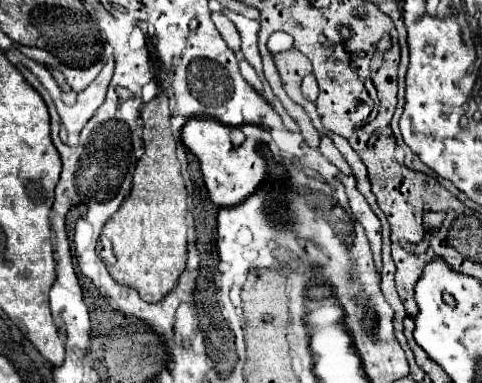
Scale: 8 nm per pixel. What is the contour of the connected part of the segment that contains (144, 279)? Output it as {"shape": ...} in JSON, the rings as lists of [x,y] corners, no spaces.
{"shape":[[[160,91],[150,103],[144,103],[140,117],[144,123],[144,155],[138,159],[130,195],[124,199],[120,211],[104,225],[102,233],[114,247],[116,263],[110,265],[114,281],[136,289],[144,301],[156,303],[174,289],[186,265],[186,189],[170,131],[166,93]]]}

